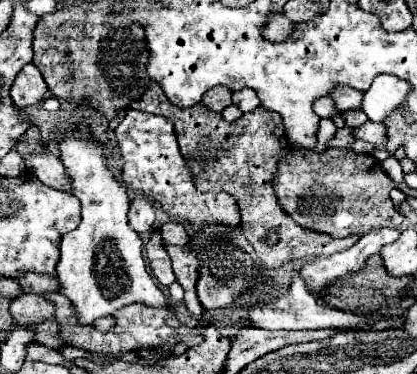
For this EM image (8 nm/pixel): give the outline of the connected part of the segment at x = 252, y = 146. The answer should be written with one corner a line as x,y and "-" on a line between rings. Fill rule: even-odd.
151,81
149,91
139,101
131,103
131,107
173,121
181,155
193,173
197,191
227,191
237,199
241,209
241,231
267,269
279,269
313,253
333,255
339,251
347,251
349,247
353,247
355,239
359,239
359,235
333,239
331,235
321,235
305,227
301,229
297,223
293,223
291,215
285,215
285,211
281,211
271,181
277,173
277,163
287,155
287,139
281,117
277,113
259,107
255,109
255,113
243,113
239,121
229,123
221,117
221,113
211,111
203,103
197,103
189,109
171,105
155,81
-
269,231
279,233
279,241
275,245
267,241

